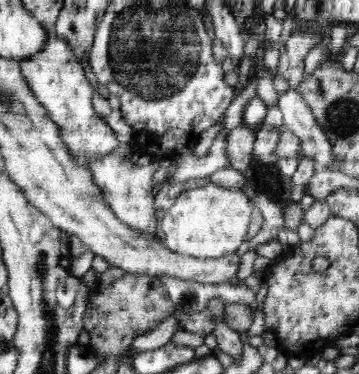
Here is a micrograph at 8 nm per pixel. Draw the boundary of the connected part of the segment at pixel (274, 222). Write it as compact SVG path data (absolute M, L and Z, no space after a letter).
M257 193L256 196L252 198L251 203L253 206L259 208L264 221L258 234L252 239L245 240L240 245L240 248L236 251L238 257L242 257L248 251L255 251L258 244L270 242L272 238L276 237L278 229L285 227L283 210L279 204L270 201L263 193Z

